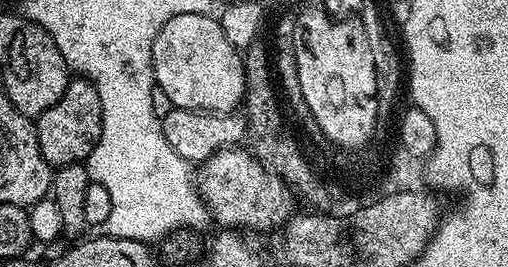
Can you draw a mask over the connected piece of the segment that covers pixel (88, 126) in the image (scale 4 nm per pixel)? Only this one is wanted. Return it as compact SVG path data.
M69 78L66 93L46 113L35 116L38 149L54 169L71 163L84 163L102 137L102 97L89 79Z

